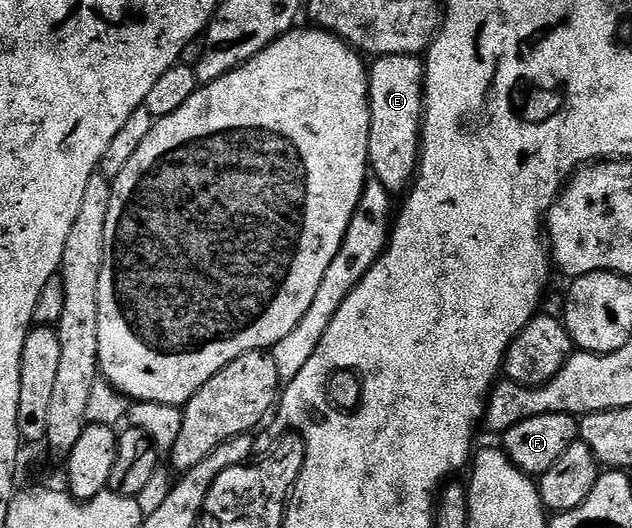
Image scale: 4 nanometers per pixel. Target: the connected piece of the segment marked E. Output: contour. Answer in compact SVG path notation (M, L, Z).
M414 54L376 57L367 75L367 99L371 105L367 160L374 181L392 192L406 191L416 177L419 140L423 128L424 63Z

